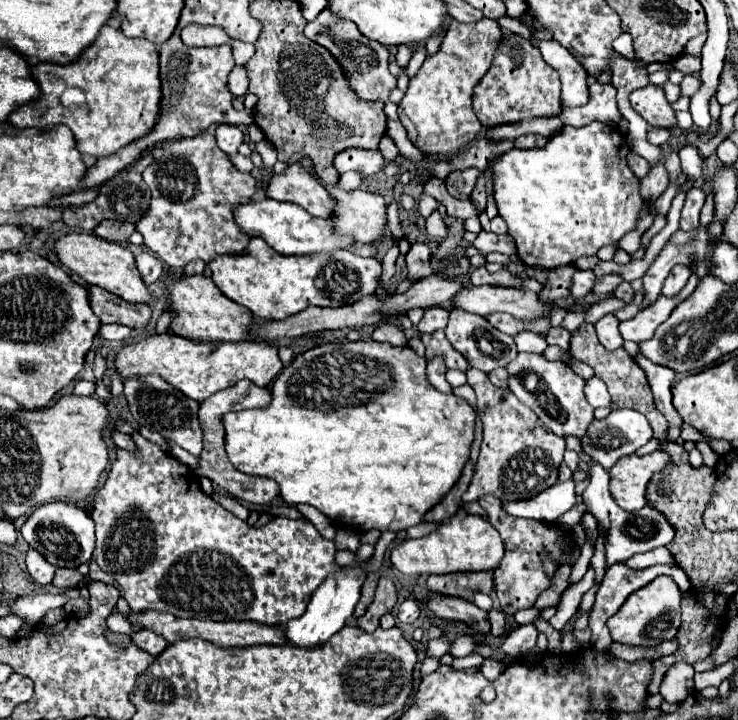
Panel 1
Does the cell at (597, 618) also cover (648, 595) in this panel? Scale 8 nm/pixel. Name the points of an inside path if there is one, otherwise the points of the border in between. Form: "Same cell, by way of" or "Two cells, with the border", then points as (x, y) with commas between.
Two cells, with the border (613, 642), (606, 624), (608, 618), (611, 618), (620, 610), (622, 604), (624, 604), (632, 592), (636, 592), (642, 586), (652, 583), (661, 573)

